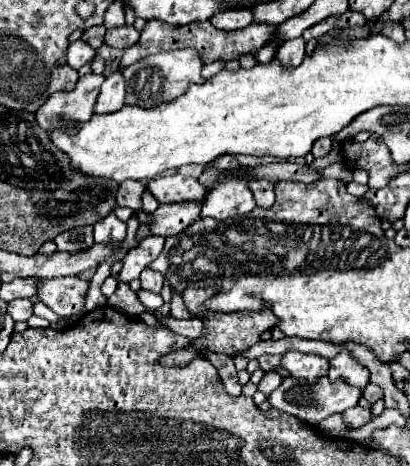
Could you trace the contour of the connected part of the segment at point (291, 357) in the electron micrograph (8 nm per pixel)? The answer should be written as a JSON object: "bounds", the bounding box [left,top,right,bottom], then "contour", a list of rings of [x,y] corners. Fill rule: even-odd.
{"bounds":[282,351,328,383],"contour":[[[288,351],[282,357],[282,367],[290,371],[290,377],[304,381],[304,383],[314,383],[320,377],[326,375],[328,369],[328,359],[312,353],[298,353],[298,351]]]}

